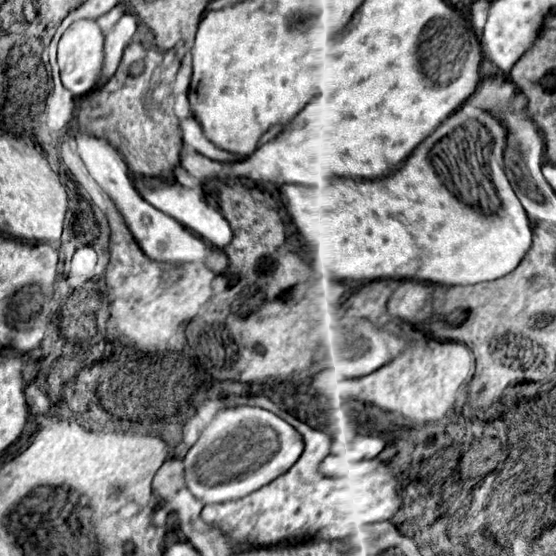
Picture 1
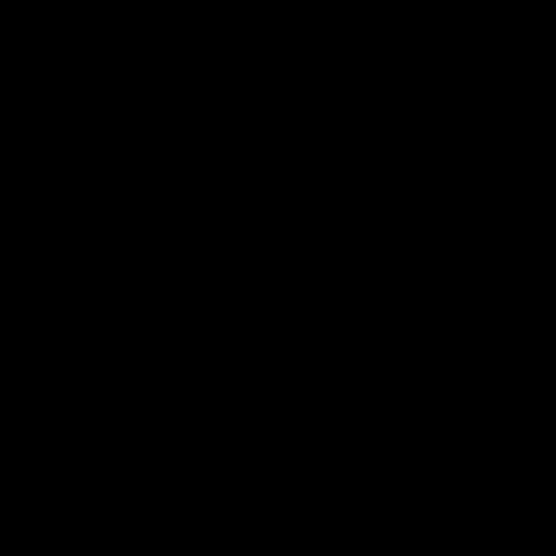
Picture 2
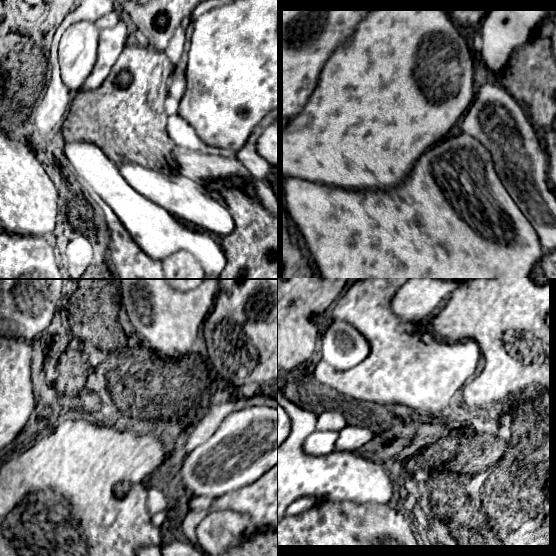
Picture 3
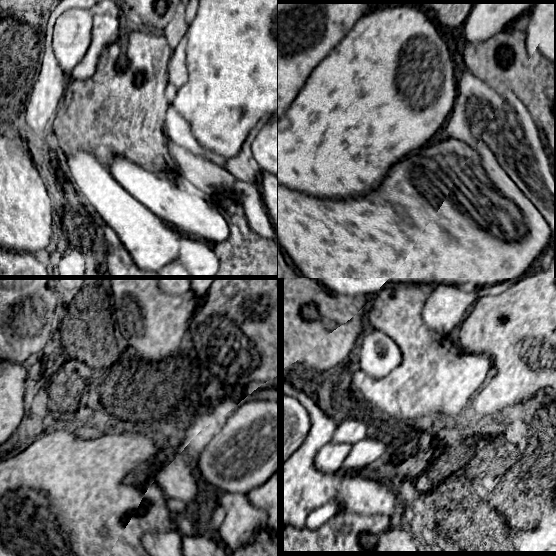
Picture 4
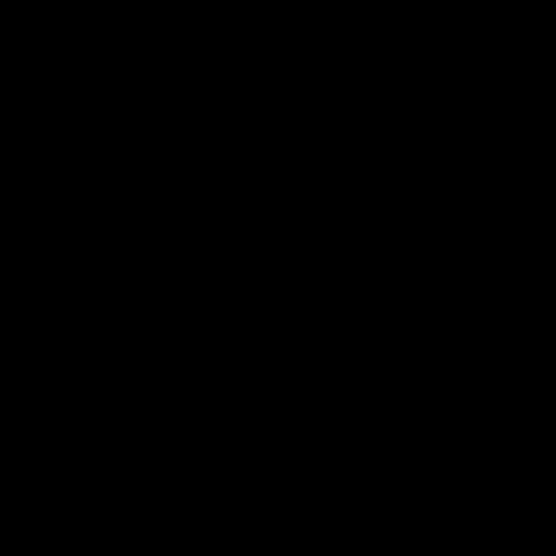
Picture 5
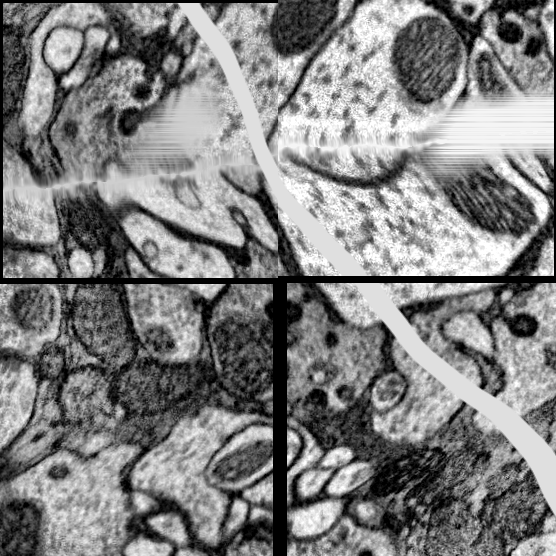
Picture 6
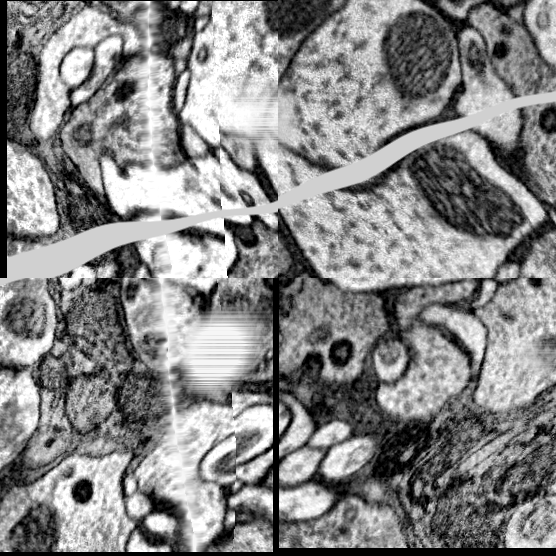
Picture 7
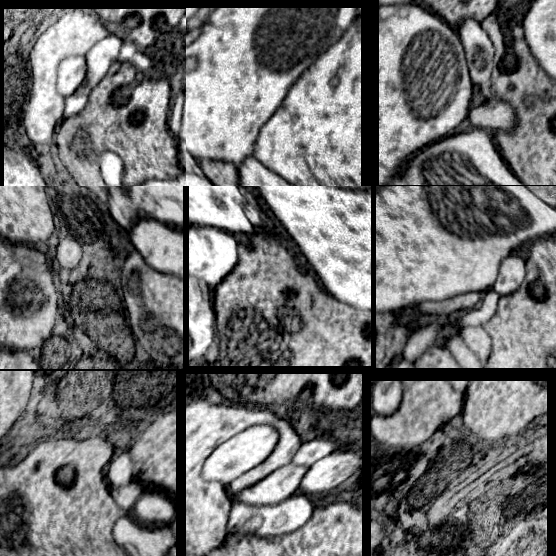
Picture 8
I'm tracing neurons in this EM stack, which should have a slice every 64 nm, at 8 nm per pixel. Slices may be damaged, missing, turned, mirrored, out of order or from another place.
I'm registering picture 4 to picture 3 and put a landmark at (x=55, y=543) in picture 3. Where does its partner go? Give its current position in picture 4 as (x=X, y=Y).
(x=41, y=535)

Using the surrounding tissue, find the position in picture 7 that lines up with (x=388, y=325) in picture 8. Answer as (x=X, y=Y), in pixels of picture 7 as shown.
(x=381, y=309)

